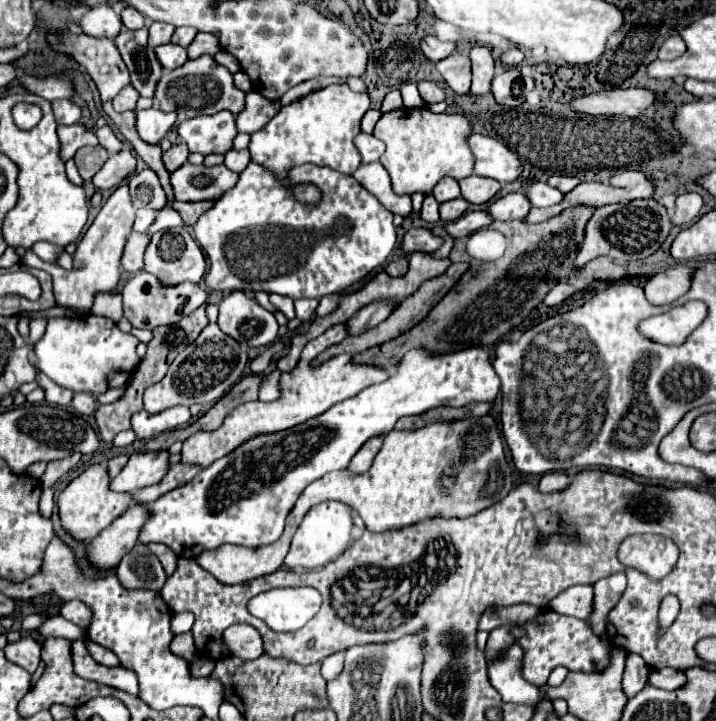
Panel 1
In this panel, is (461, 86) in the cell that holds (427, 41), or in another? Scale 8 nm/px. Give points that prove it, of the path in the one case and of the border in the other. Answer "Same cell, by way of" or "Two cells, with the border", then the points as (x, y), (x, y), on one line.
Two cells, with the border (433, 65), (436, 62), (439, 62), (440, 60), (443, 60), (444, 58), (451, 56), (456, 51)

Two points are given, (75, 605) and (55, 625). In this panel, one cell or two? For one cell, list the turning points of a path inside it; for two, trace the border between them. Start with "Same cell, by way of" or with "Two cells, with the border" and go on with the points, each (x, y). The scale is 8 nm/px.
Two cells, with the border (57, 611), (65, 619), (68, 619), (70, 622), (76, 623), (82, 629), (83, 632)

